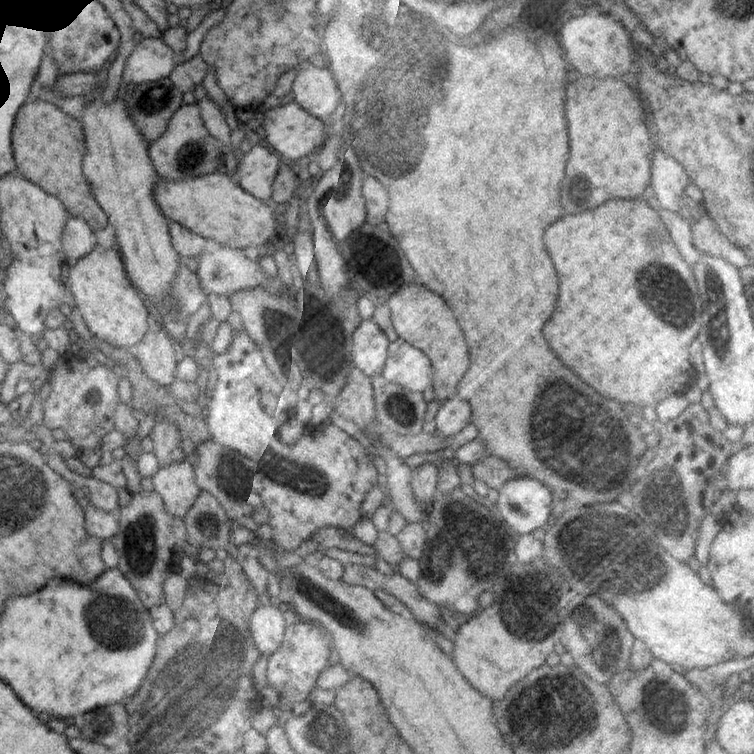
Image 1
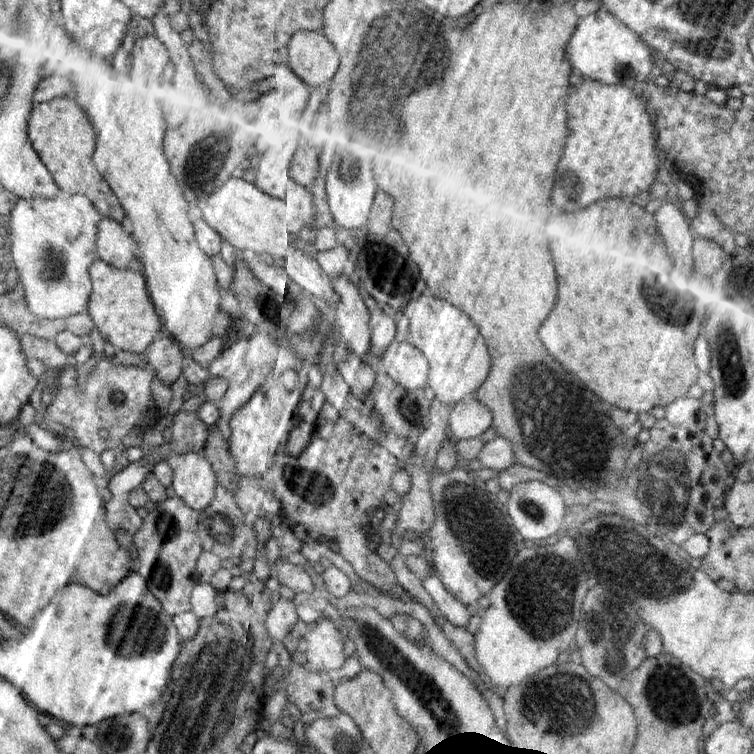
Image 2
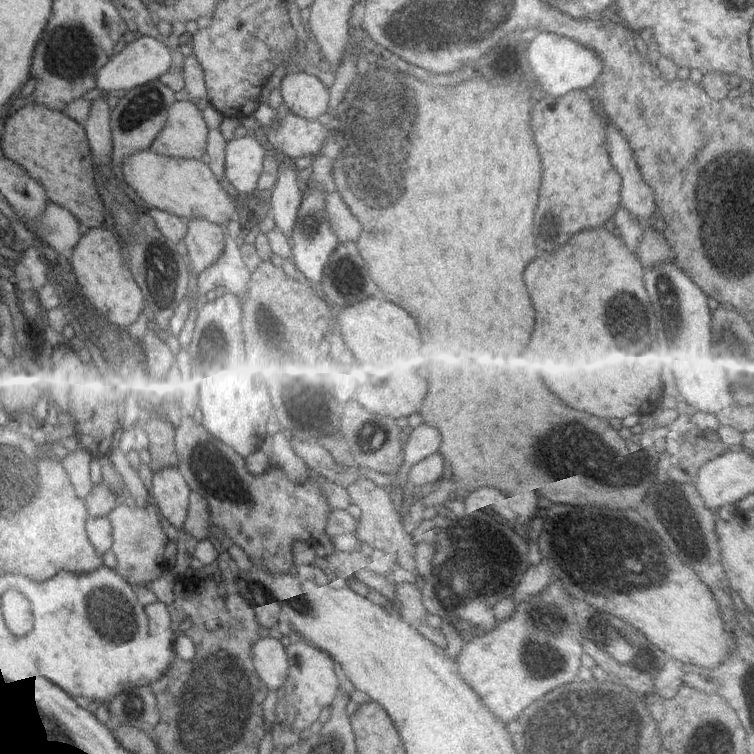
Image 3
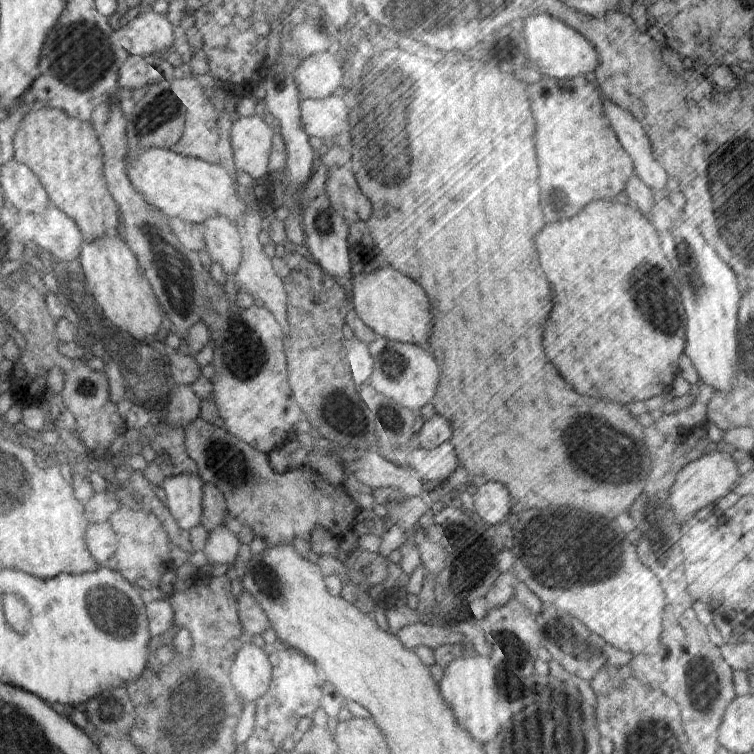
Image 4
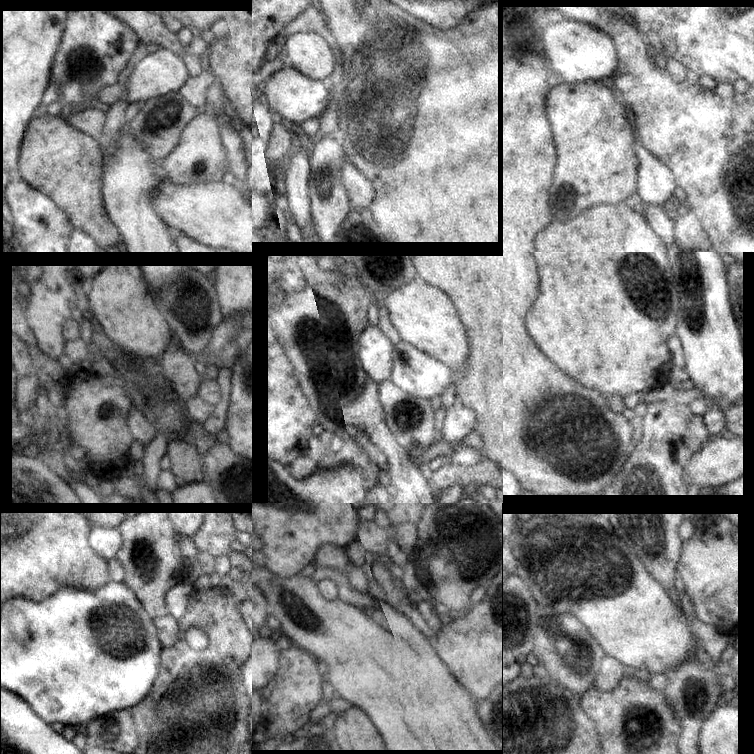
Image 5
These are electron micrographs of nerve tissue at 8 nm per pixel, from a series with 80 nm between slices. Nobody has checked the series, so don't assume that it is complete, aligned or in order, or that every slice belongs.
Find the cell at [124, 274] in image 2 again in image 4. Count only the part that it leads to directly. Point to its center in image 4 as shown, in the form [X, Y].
[117, 282]

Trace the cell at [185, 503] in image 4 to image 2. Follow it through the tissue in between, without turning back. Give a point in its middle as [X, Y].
[194, 480]

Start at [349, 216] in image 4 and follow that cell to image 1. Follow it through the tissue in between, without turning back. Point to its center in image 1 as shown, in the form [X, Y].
[376, 195]

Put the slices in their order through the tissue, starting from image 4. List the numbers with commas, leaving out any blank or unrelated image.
4, 3, 5, 1, 2

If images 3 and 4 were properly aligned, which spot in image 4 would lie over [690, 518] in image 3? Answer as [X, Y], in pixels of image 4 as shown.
[667, 518]

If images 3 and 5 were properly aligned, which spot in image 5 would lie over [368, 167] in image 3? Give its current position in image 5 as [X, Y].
[376, 129]

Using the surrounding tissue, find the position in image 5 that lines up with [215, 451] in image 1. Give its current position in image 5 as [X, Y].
[236, 466]

